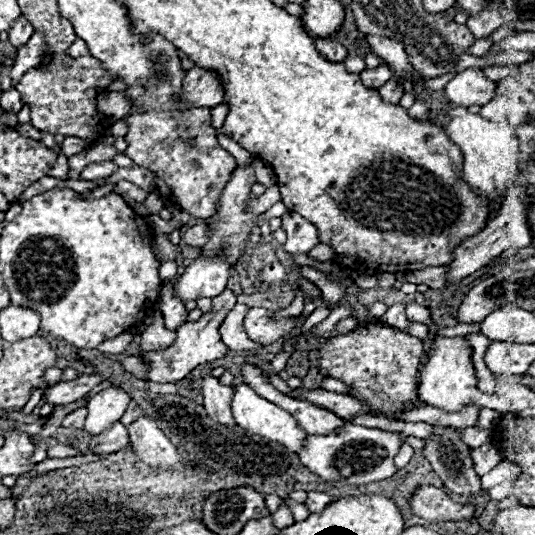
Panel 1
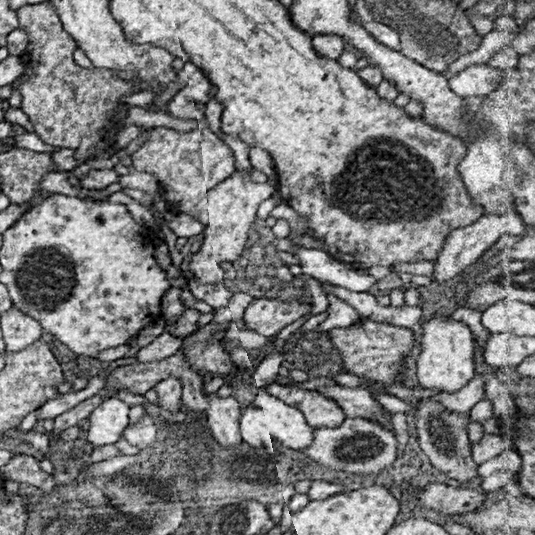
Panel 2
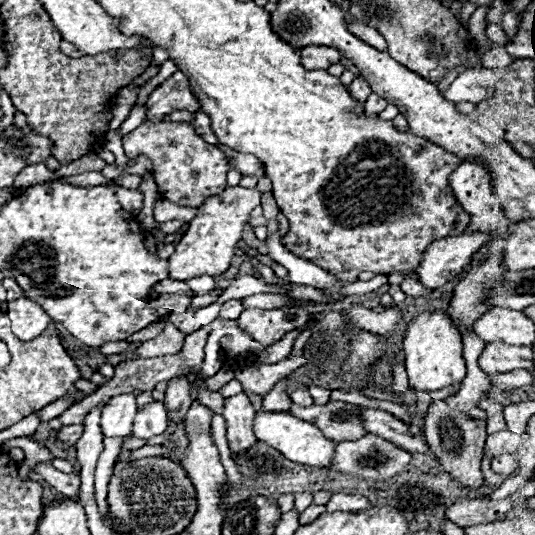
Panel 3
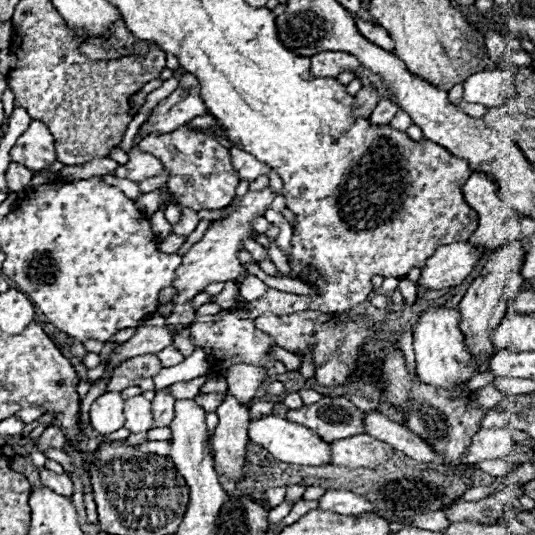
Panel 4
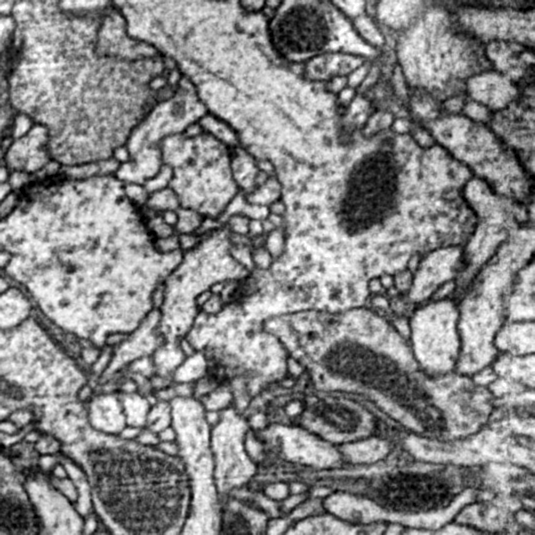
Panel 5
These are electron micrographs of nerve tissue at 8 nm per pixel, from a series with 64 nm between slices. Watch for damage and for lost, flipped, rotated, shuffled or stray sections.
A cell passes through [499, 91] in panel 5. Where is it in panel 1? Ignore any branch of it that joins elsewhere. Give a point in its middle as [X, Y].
[471, 87]

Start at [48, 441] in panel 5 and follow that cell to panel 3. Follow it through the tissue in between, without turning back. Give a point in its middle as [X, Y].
[69, 435]

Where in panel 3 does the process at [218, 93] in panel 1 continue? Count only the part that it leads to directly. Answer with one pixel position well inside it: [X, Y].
[176, 93]

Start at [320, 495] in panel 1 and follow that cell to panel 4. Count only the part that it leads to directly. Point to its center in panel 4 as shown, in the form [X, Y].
[343, 502]

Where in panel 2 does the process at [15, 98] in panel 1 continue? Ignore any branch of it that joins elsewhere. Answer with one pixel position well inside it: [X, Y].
[15, 116]

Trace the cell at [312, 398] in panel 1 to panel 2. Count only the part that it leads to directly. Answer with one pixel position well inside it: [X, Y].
[356, 401]

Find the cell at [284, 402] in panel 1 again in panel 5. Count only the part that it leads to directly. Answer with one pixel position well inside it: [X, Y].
[340, 420]

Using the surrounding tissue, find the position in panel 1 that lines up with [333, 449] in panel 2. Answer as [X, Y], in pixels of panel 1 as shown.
[335, 459]

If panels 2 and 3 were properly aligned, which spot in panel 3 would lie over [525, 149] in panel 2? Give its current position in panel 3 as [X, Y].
[515, 156]

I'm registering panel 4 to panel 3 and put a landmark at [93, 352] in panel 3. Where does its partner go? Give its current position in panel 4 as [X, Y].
[81, 349]

